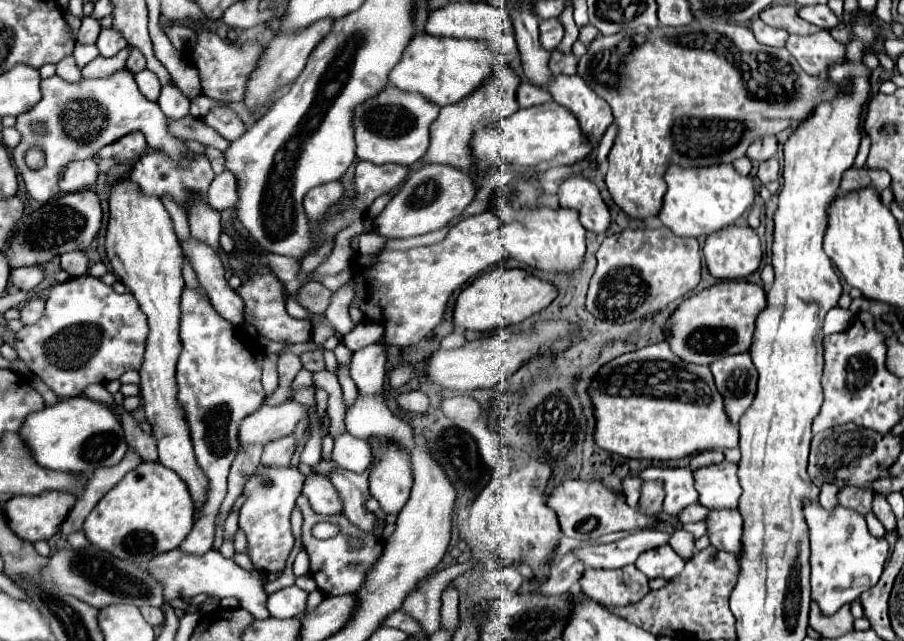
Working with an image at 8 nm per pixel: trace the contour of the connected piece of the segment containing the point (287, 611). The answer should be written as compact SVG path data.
M297 586L281 588L269 596L267 604L269 604L271 616L281 618L281 620L295 618L307 610L307 592Z

